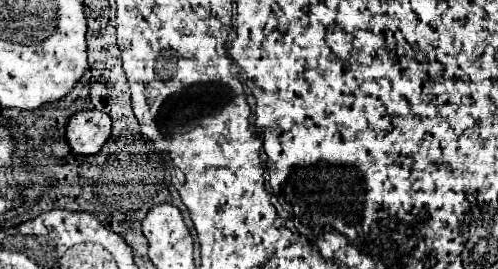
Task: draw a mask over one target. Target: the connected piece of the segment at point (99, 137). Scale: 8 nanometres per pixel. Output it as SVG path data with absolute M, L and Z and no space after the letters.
M77 111L69 117L65 127L65 139L75 153L93 155L99 153L111 133L111 119L101 111Z

